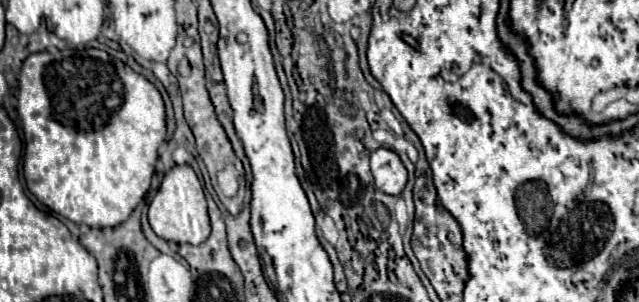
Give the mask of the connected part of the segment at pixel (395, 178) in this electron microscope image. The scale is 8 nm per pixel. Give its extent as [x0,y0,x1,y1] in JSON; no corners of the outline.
[370,149,408,195]

